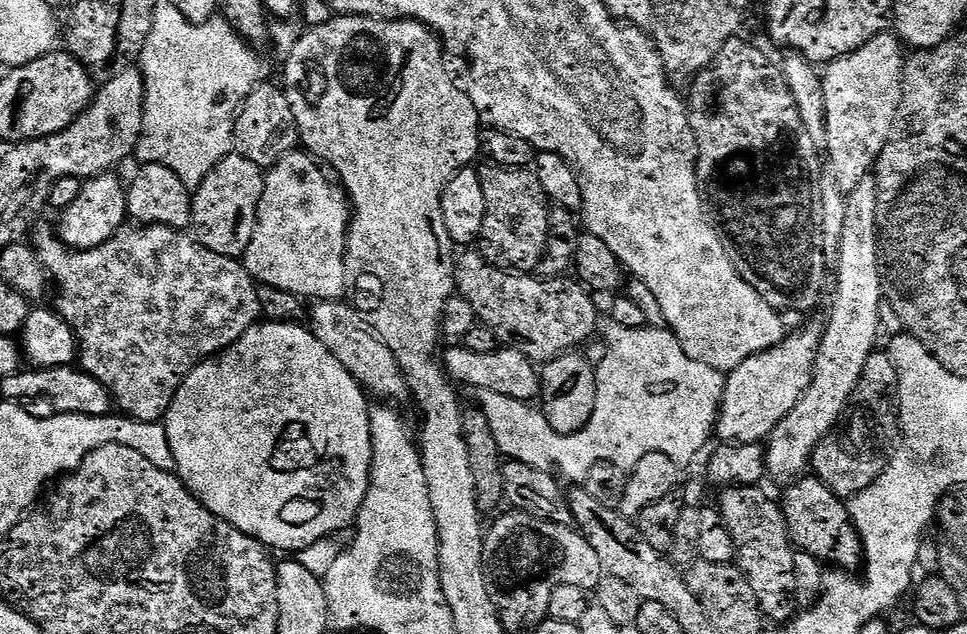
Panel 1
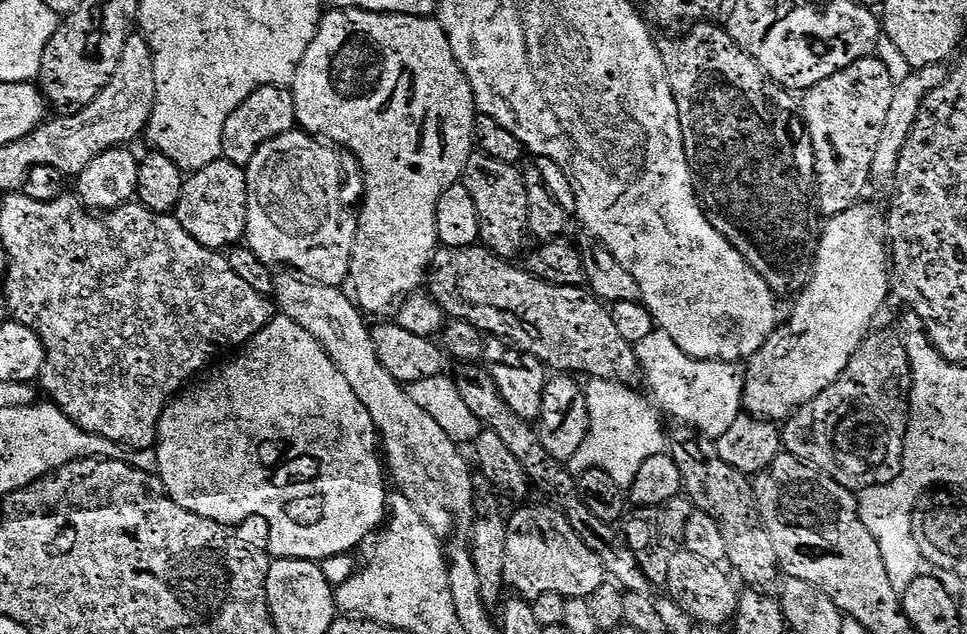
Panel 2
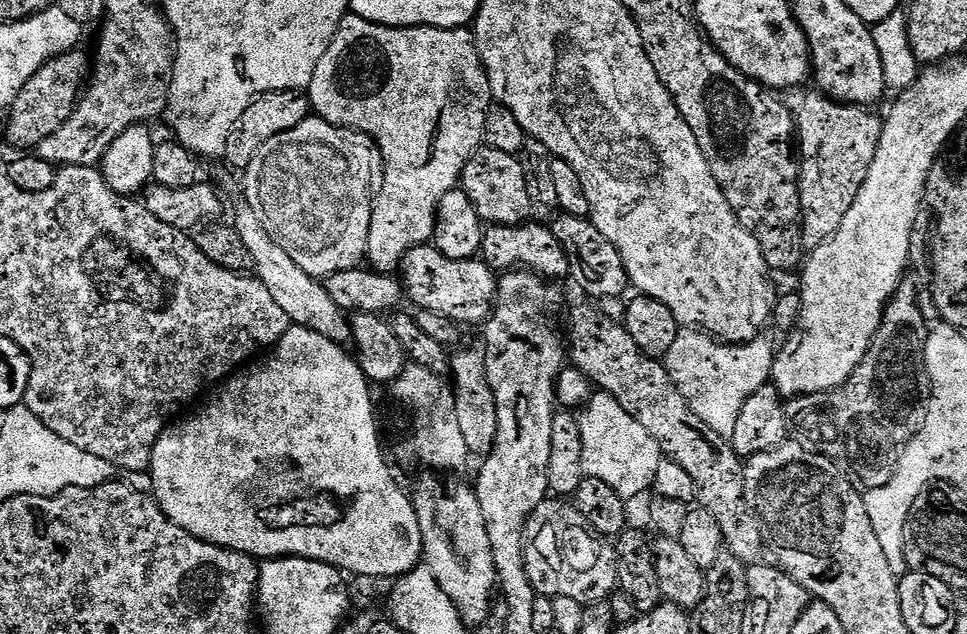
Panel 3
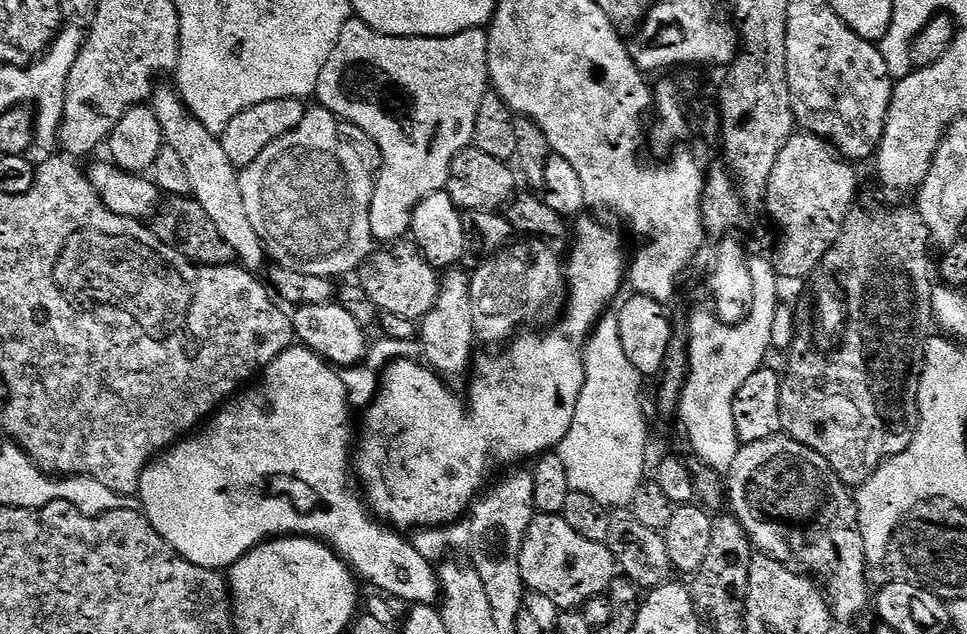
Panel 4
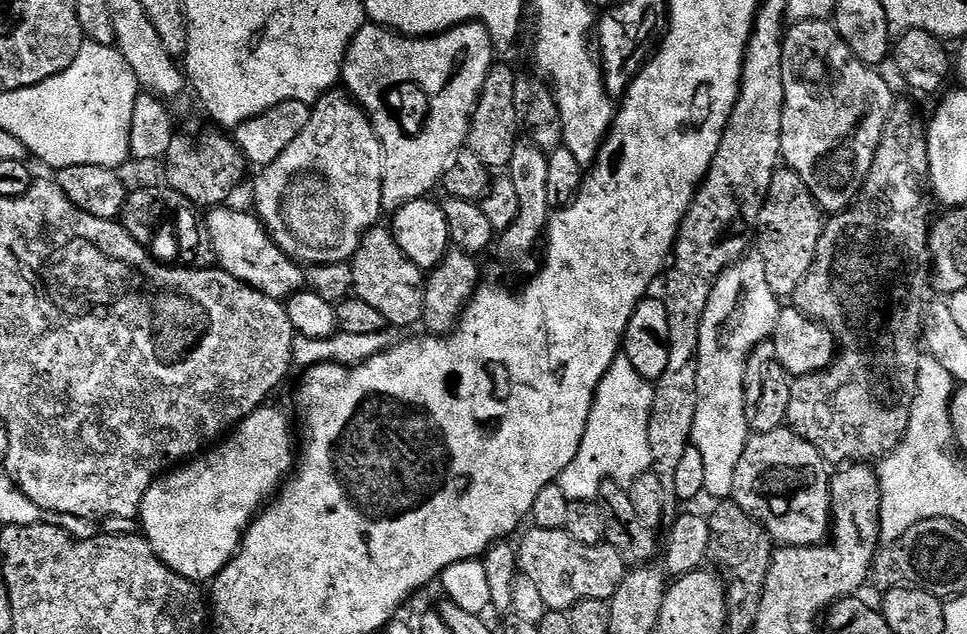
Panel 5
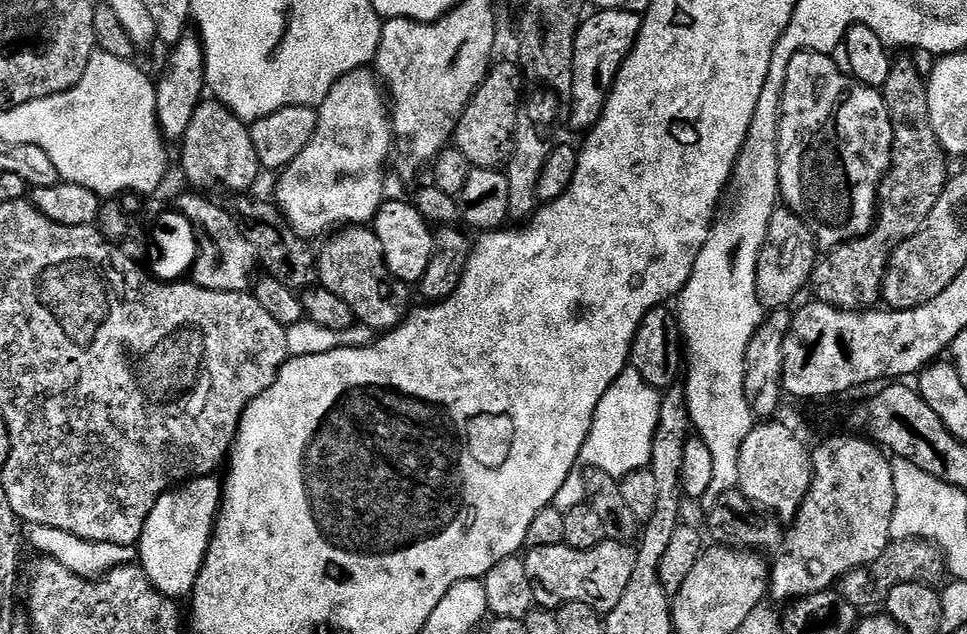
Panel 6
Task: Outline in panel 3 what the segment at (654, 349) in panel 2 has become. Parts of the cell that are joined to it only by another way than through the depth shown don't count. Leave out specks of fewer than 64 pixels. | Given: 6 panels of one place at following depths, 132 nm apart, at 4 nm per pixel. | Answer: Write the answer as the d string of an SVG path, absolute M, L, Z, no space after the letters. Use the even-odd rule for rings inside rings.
M680 330L674 338L674 344L670 346L666 357L666 367L674 386L682 394L682 398L688 400L688 404L714 430L714 434L730 438L734 434L737 425L739 411L742 410L743 403L760 387L767 385L772 378L772 362L774 359L774 347L761 334L755 340L747 342L721 342L713 338L703 330Z

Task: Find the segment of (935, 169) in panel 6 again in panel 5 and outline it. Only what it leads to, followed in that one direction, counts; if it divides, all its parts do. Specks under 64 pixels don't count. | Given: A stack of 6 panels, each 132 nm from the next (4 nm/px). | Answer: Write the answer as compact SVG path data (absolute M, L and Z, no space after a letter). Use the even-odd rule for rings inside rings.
M897 99L870 166L864 191L851 208L833 215L825 223L814 262L794 297L794 307L811 320L819 320L831 328L838 341L838 355L830 368L791 381L786 421L787 427L811 442L829 465L879 462L903 442L908 429L926 329L924 295L928 288L930 292L932 268L928 185L925 121L916 117L915 110L906 101Z

